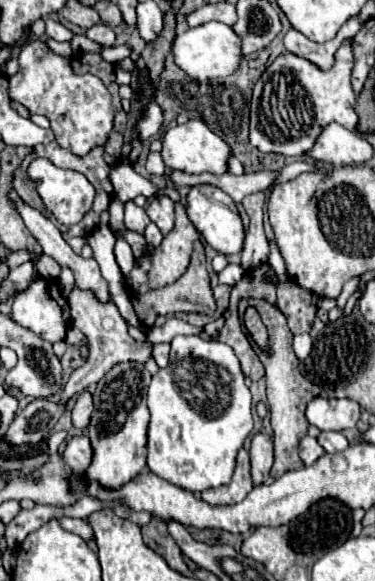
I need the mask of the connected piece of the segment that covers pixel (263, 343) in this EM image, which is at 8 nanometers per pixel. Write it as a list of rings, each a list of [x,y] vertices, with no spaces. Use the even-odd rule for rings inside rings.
[[[248,306],[244,312],[244,324],[250,332],[250,336],[254,338],[254,342],[268,354],[270,352],[270,344],[268,344],[268,332],[266,326],[260,320],[260,314],[254,310],[254,306]]]

